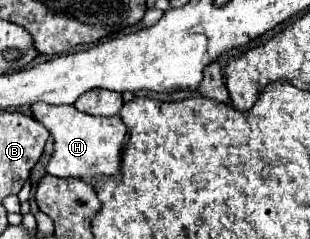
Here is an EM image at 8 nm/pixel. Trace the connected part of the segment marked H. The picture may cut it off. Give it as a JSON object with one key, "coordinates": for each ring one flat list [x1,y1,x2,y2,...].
{"coordinates":[[33,104,31,112,33,118,41,122,53,136,53,154,47,164,49,174,59,178,83,176,83,180,89,184,93,184,99,176,119,174,121,148,127,128,117,116,89,116,71,104]]}

